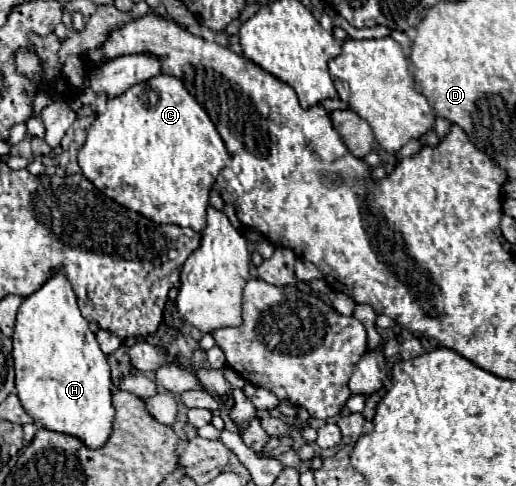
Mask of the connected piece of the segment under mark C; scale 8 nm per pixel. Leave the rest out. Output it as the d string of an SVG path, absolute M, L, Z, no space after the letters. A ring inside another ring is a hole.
M158 74L146 82L134 84L124 94L108 100L106 112L98 114L88 128L88 138L78 152L78 164L84 176L108 198L116 200L128 210L134 210L156 224L176 224L186 226L196 232L206 228L206 208L210 198L210 188L218 172L228 166L228 152L220 140L216 126L192 100L190 92L168 74Z

